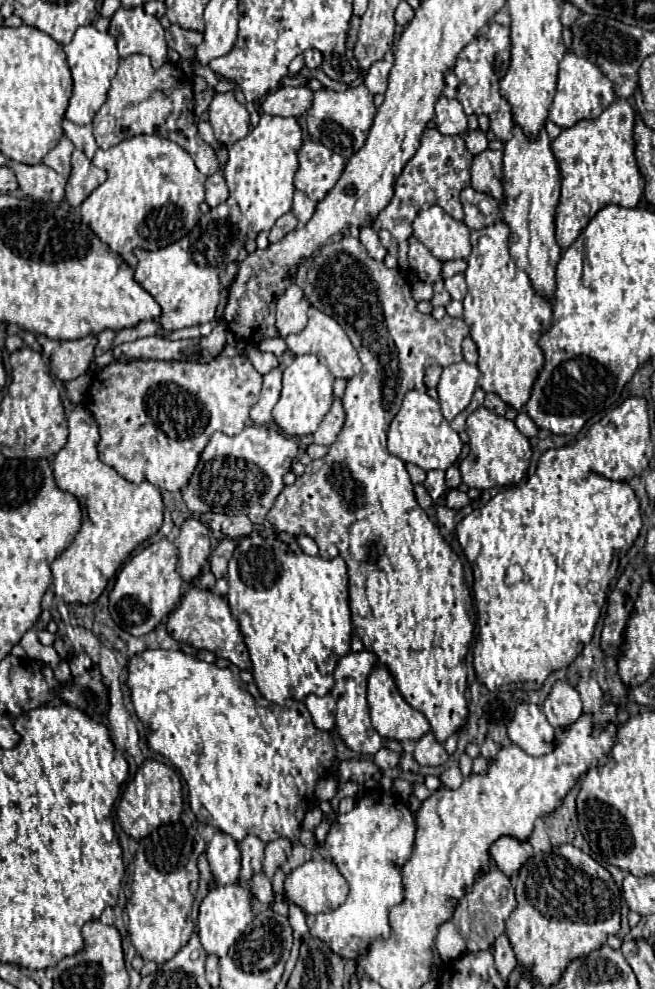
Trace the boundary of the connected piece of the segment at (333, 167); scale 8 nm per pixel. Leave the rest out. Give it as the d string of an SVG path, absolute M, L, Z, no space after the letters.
M306 139L298 151L298 161L300 167L296 171L294 185L312 201L322 199L334 187L344 169L344 159L338 153L310 139Z

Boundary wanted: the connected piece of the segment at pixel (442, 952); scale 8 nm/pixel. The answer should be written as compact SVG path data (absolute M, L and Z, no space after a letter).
M448 921L440 927L436 937L436 951L442 959L454 959L454 955L462 955L462 951L466 951L466 943L458 935L458 929L454 927L454 923Z

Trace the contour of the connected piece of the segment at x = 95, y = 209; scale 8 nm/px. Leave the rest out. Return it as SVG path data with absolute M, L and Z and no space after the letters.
M136 135L106 151L98 149L92 163L104 169L108 173L108 179L82 203L82 221L88 223L88 227L100 237L100 241L106 243L114 253L118 253L130 267L138 263L138 259L134 259L132 255L134 249L156 251L168 247L186 237L198 225L202 217L200 205L204 203L206 175L196 169L194 159L188 155L188 151L174 141L156 135Z

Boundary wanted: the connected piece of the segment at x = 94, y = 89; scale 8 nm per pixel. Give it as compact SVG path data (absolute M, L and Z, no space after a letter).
M92 25L78 27L72 43L68 43L64 47L64 53L68 57L68 65L70 65L70 71L74 77L74 89L72 89L70 105L68 105L64 117L76 125L88 125L88 123L92 123L98 109L104 105L108 89L110 89L110 81L114 79L116 69L118 69L120 57L116 51L116 39L110 33L102 33L102 31L94 29Z

